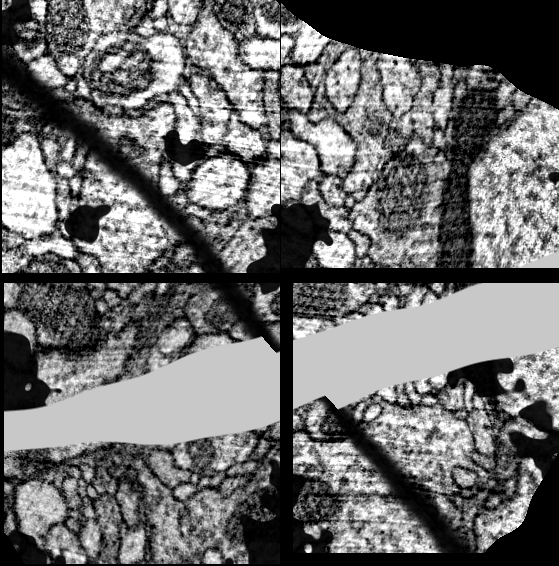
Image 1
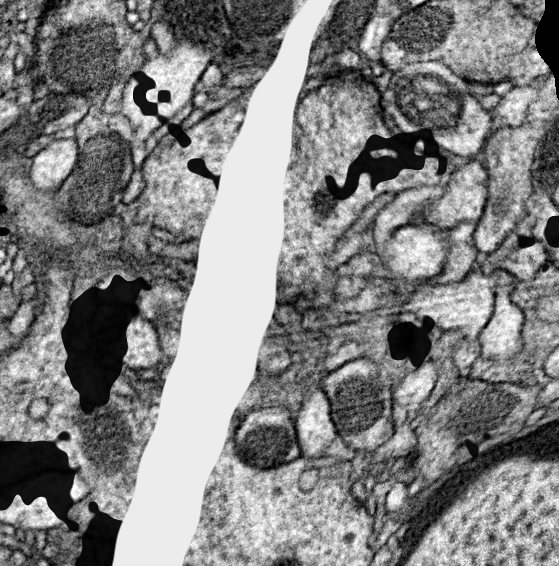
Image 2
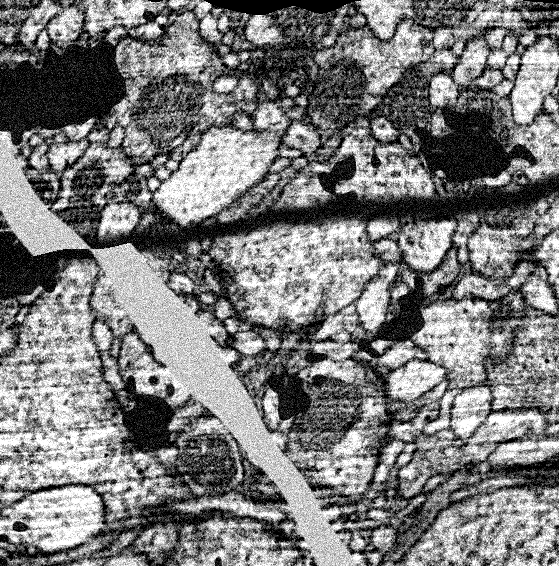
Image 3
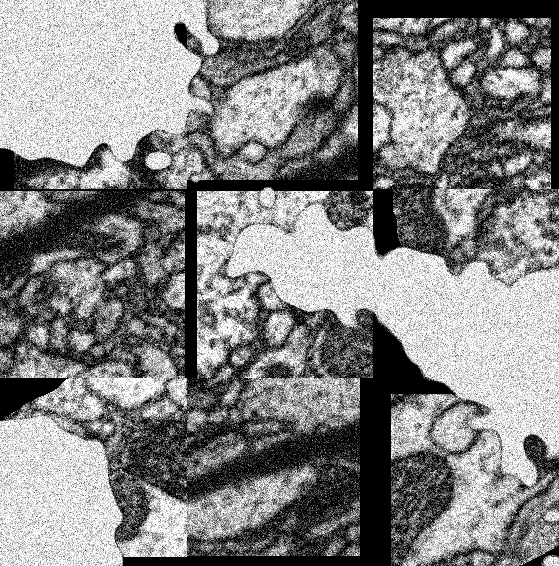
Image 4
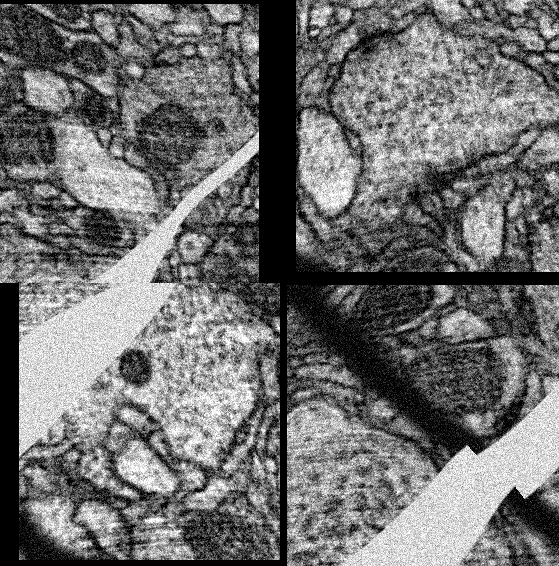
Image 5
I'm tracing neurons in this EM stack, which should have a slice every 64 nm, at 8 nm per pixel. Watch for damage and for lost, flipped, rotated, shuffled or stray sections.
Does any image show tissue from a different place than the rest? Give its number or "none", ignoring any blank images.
4

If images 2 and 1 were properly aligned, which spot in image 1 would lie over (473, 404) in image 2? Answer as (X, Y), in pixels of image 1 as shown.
(388, 201)

